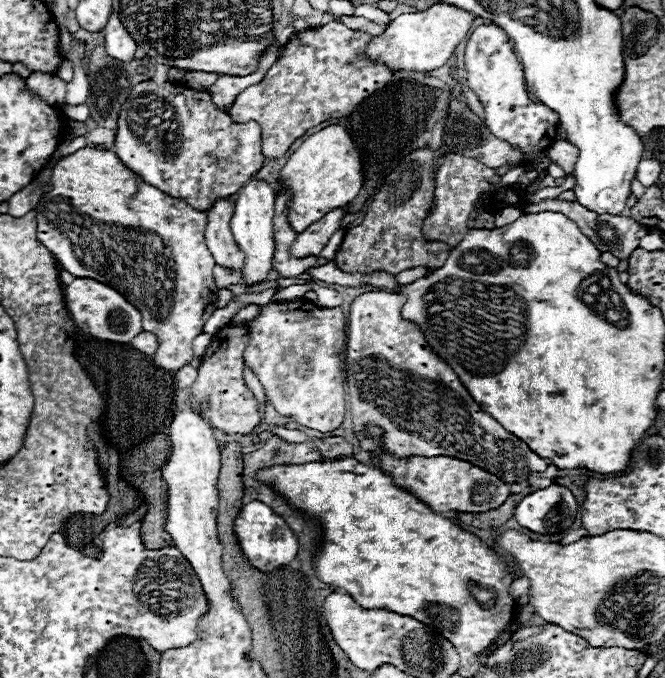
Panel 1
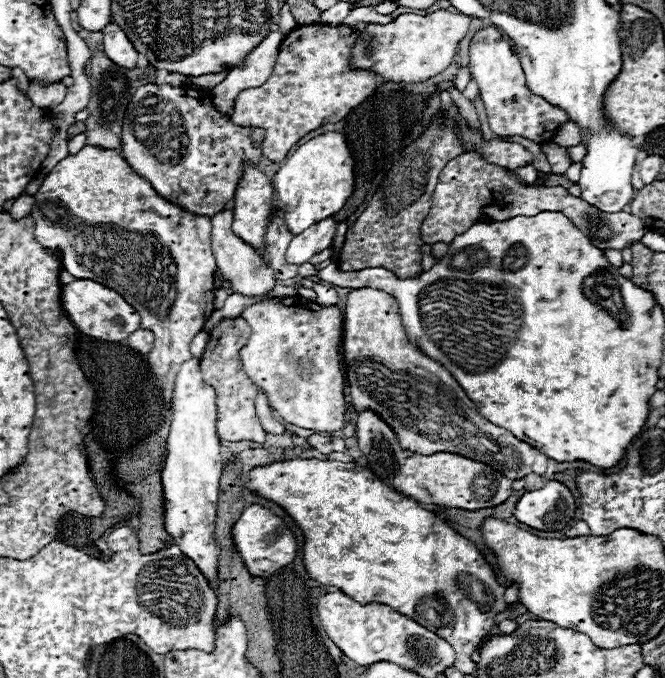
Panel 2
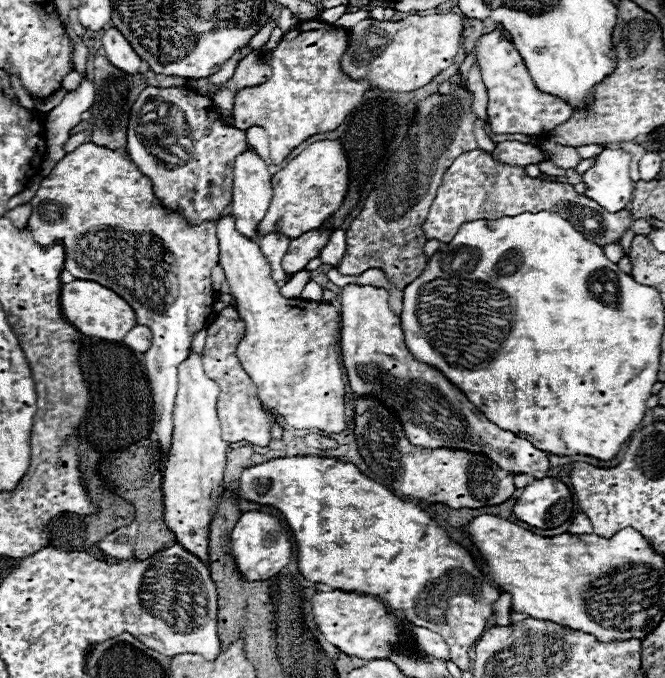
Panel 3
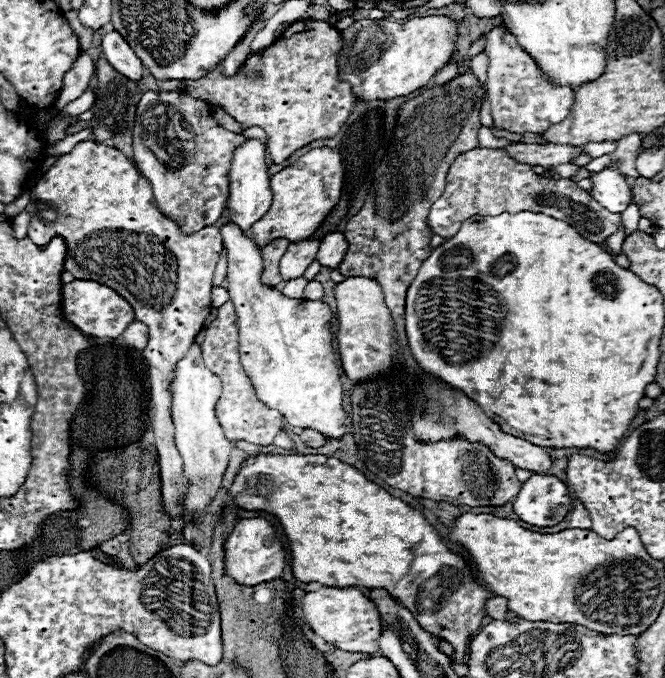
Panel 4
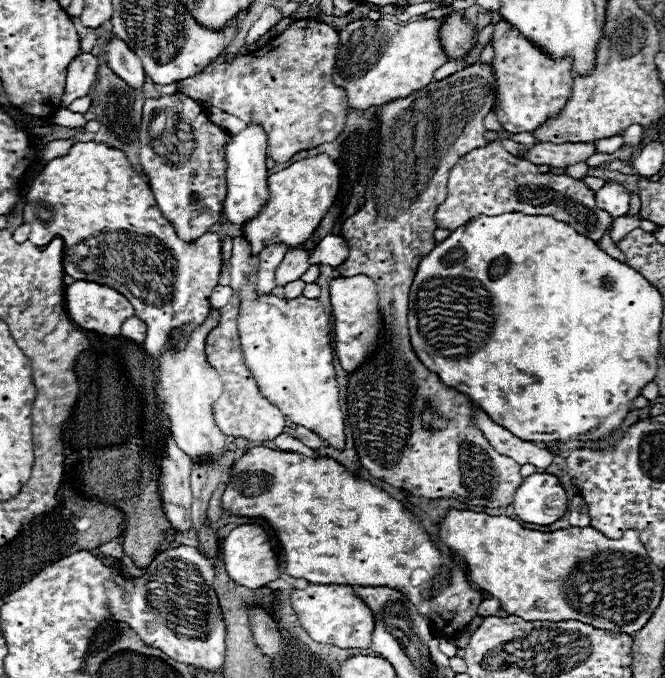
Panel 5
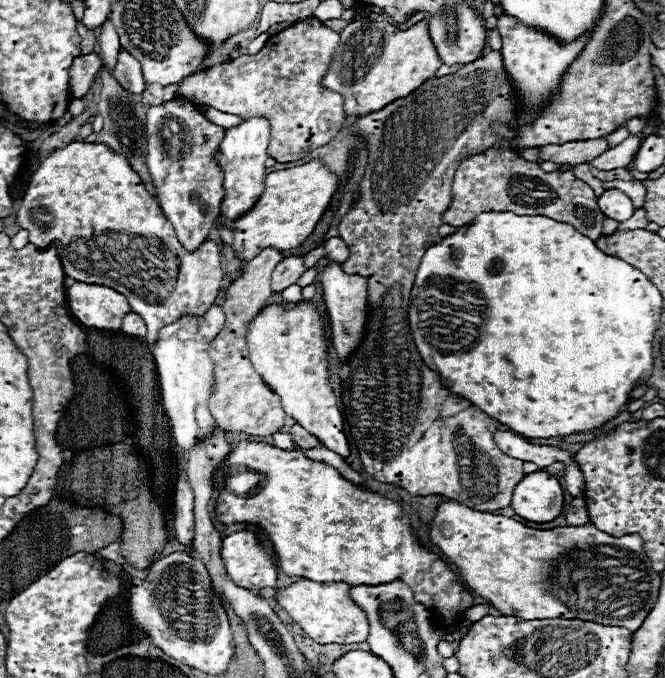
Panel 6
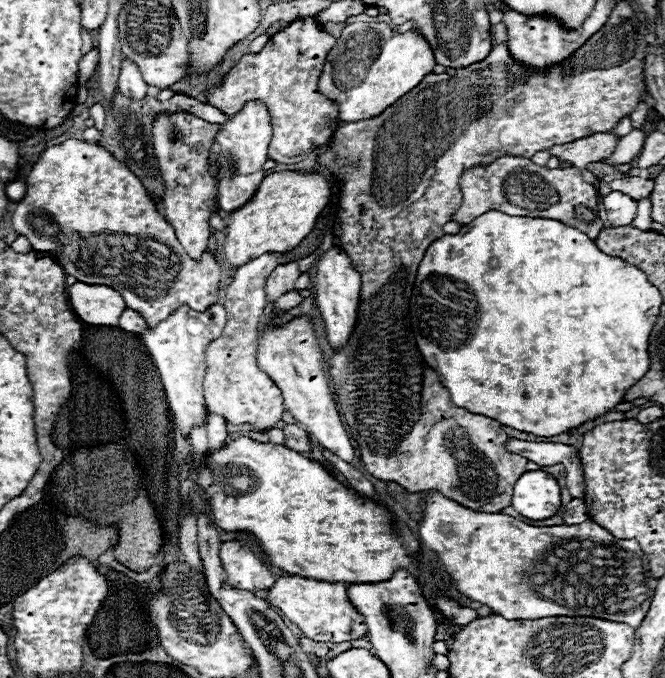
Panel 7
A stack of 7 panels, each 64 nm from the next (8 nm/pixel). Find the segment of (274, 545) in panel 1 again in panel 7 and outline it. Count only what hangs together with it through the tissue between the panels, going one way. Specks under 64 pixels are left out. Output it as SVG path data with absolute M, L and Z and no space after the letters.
M230 540L220 546L220 562L226 570L228 584L240 590L268 590L276 582L276 574L268 564L252 552L246 540Z

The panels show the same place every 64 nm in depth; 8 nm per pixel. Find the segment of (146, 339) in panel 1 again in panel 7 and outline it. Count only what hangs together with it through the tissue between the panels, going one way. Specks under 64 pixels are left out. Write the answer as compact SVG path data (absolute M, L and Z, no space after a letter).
M126 308L120 316L120 324L118 324L122 330L126 332L136 332L140 334L144 328L146 328L146 320L140 316L140 312L132 310L132 308Z

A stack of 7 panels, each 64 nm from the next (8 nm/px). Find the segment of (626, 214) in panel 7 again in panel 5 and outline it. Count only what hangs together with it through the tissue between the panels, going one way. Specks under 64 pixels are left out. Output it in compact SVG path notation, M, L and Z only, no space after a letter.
M608 182L604 188L596 190L596 204L612 218L626 216L630 210L630 192L618 182Z

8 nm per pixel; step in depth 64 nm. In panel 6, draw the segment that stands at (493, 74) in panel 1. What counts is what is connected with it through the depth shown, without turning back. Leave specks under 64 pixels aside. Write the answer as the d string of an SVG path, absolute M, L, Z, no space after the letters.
M508 14L500 16L498 30L502 36L502 58L504 58L506 72L516 80L522 94L526 94L526 106L530 110L530 112L526 112L526 122L530 122L534 116L534 110L538 110L542 106L542 102L546 102L550 98L550 94L556 92L556 88L560 86L560 78L562 78L564 70L584 48L588 34L582 34L580 38L576 38L568 44L560 44L548 32L524 26L520 20L516 20L514 16L508 16Z

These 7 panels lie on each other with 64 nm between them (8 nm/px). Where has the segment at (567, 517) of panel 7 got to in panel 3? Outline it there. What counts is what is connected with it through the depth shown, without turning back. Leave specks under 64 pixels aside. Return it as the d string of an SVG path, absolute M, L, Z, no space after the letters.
M578 512L574 516L574 520L570 522L570 530L572 534L590 534L592 532L592 522L588 520L588 516L584 512Z

